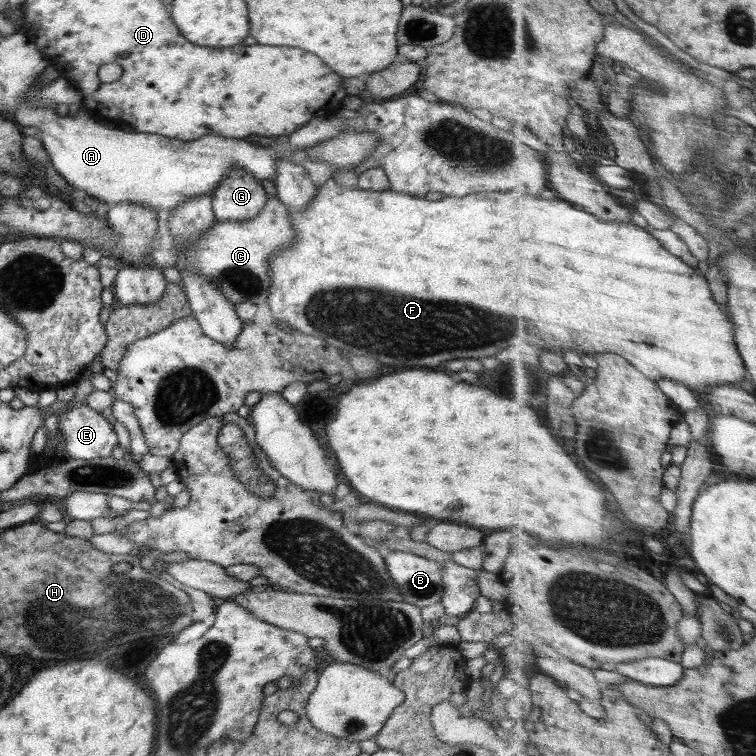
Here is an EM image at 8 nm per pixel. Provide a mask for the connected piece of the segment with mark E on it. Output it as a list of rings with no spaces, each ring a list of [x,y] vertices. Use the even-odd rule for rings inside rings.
[[[86,404],[65,410],[58,421],[65,436],[67,458],[92,460],[108,458],[118,445],[118,437],[108,414],[92,410]]]

